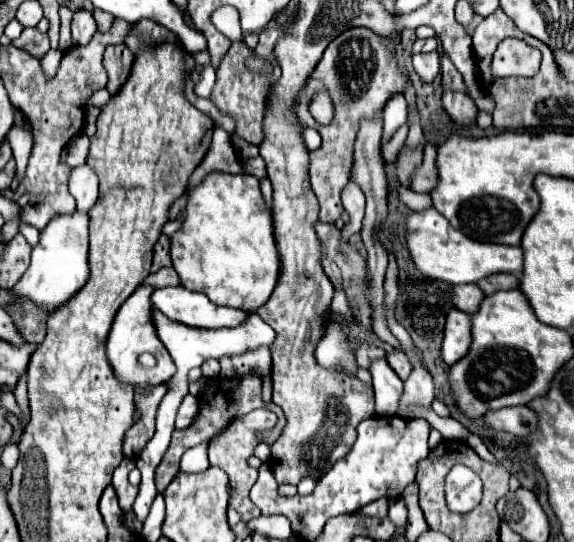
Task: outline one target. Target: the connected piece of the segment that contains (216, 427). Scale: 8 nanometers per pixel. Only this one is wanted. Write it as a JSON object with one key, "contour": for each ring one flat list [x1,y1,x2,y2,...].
{"contour":[[246,374,246,376,234,376,234,378,214,378,208,388,204,390,204,394,200,396,200,412,198,412,198,418,192,426,184,428,184,430,174,430,172,434,172,442,160,462,160,466,156,468,156,488,158,492,164,492,164,488,170,484,170,480,178,474,178,466,180,466,180,458,182,454,188,450,188,448,194,448,196,444,202,444,202,442,210,442,214,440,214,436,218,436,220,432,226,430,226,426,242,416,242,414,248,414,250,410,254,408,272,408,278,416,278,422,274,426,274,440,280,436,286,420,284,420,284,414,278,406,274,404,264,404,262,402,262,396,260,396,260,388,262,388,262,378,258,374]]}

